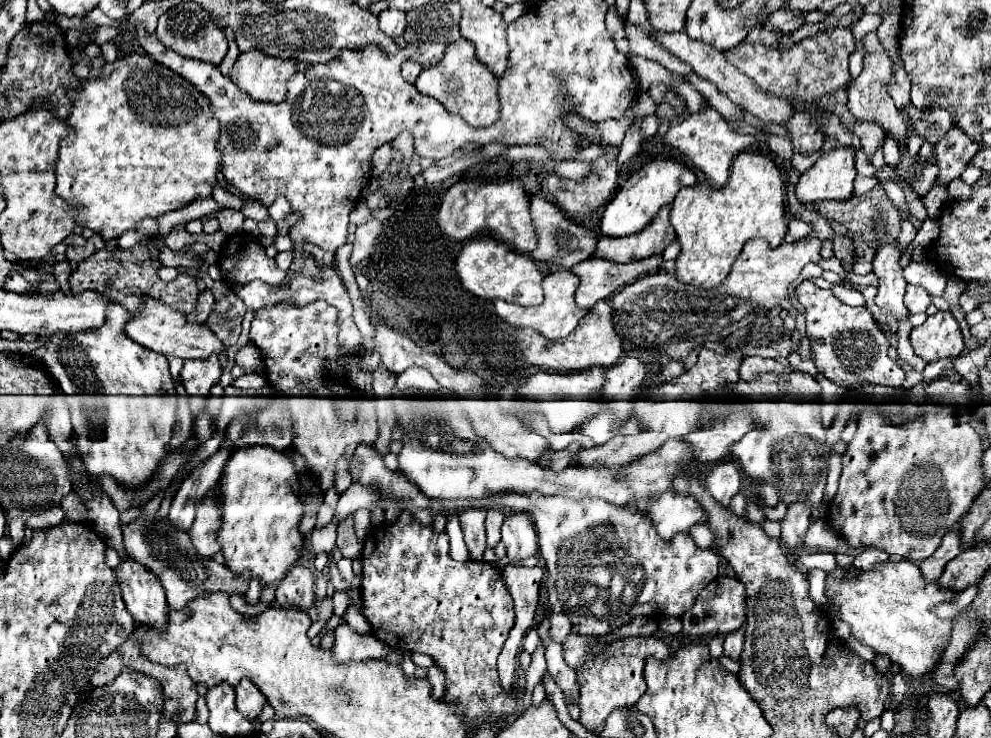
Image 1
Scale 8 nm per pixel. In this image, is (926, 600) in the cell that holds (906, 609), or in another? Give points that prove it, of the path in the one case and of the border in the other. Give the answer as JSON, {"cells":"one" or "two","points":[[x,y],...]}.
{"cells":"one","points":[[916,608]]}

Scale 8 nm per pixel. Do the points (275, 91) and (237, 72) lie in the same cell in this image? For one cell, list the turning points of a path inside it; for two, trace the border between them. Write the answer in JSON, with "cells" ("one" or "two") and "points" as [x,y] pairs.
{"cells":"one","points":[[256,84]]}

